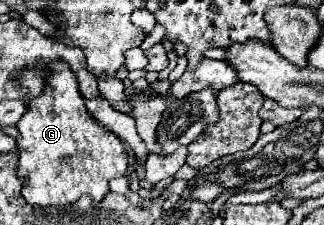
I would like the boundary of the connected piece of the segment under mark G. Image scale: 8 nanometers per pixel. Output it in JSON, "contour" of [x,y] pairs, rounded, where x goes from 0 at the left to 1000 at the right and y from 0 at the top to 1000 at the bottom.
{"contour":[[[154,280],[142,324],[142,378],[123,431],[86,440],[86,493],[68,511],[68,529],[49,547],[56,609],[49,609],[49,662],[56,662],[56,778],[86,796],[80,831],[68,840],[68,867],[80,902],[93,911],[210,911],[228,902],[247,867],[278,867],[290,902],[315,893],[315,876],[333,858],[333,804],[346,787],[377,787],[395,760],[395,671],[383,636],[327,564],[302,556],[296,529],[265,493],[259,440],[241,404],[241,369],[228,324],[216,316],[210,280]]]}

